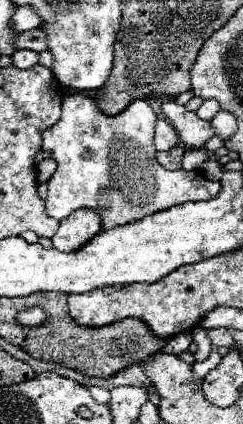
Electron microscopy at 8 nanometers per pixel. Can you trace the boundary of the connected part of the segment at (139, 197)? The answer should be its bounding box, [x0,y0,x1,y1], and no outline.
[42,94,220,230]

